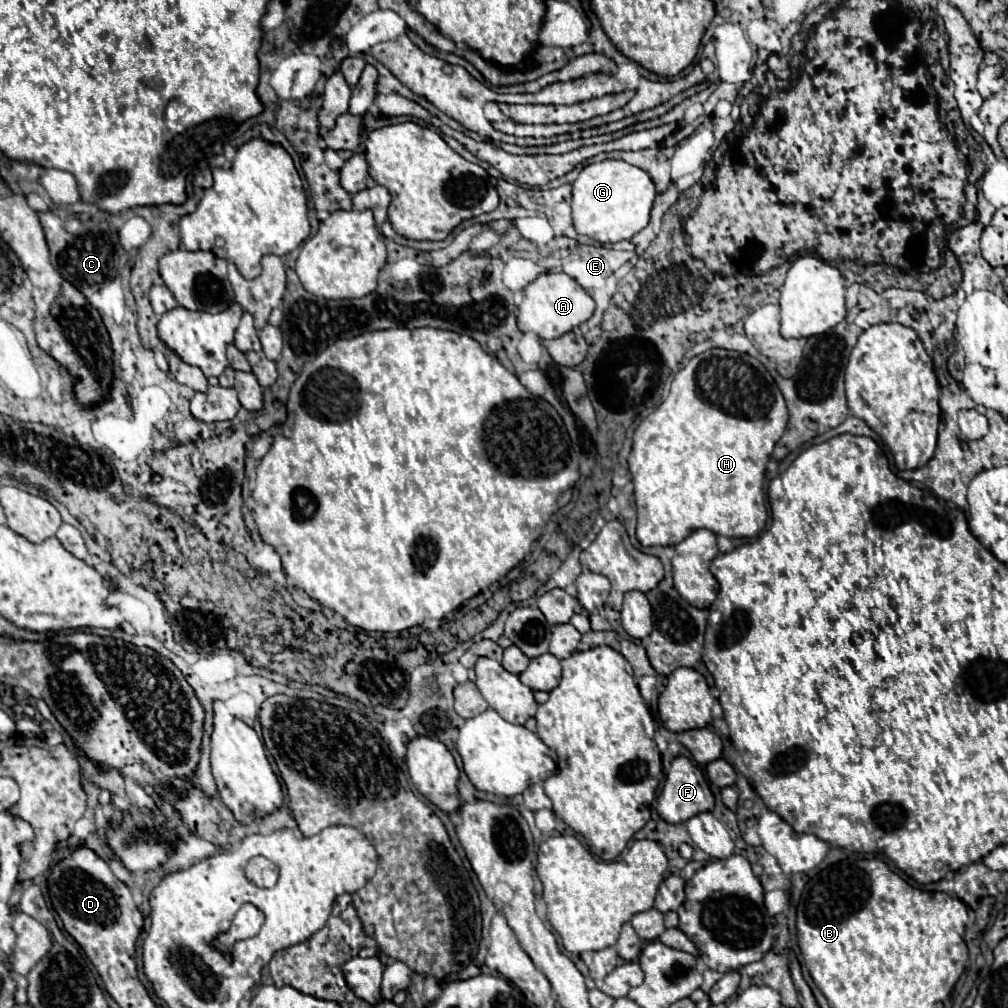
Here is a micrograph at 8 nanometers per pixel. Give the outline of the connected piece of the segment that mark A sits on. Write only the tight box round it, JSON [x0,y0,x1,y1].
[517,273,595,339]

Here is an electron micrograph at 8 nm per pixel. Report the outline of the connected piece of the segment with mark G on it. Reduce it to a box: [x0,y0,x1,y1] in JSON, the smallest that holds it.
[573,159,655,243]

